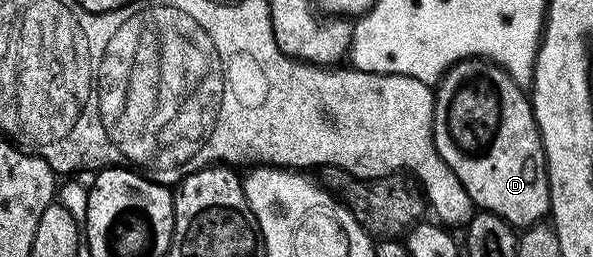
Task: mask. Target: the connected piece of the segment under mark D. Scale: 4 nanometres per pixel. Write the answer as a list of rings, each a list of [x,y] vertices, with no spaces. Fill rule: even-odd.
[[[466,58],[462,62],[455,62],[443,74],[442,81],[437,83],[434,96],[434,147],[440,160],[444,160],[444,164],[448,164],[448,168],[452,168],[452,172],[456,172],[456,180],[460,180],[460,184],[464,184],[464,192],[468,192],[468,196],[474,201],[478,210],[492,212],[515,228],[525,228],[541,223],[549,215],[550,177],[546,175],[546,153],[542,147],[542,137],[538,135],[538,121],[534,118],[534,108],[527,91],[519,86],[514,77],[501,66],[495,66],[489,60]]]

